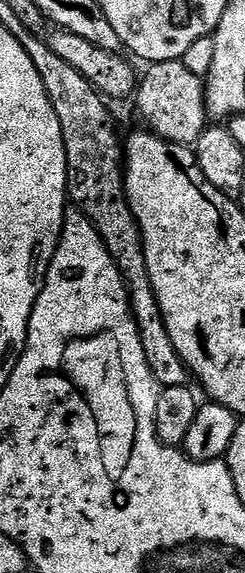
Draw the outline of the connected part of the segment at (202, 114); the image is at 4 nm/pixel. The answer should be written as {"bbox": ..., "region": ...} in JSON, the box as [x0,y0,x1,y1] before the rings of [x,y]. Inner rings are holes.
{"bbox":[135,60,209,146],"region":[[[182,60],[154,62],[146,69],[148,71],[142,76],[135,93],[146,126],[172,144],[194,146],[209,123],[204,80],[185,67]]]}

